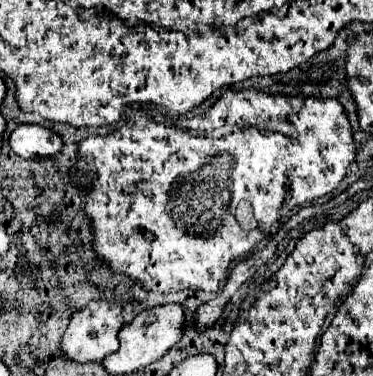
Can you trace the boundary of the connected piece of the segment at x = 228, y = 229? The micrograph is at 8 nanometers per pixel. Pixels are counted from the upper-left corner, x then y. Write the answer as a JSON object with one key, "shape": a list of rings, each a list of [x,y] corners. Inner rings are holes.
{"shape":[[[248,88],[242,92],[226,90],[222,94],[222,98],[208,112],[194,116],[194,118],[186,118],[180,114],[168,112],[166,108],[162,108],[158,118],[150,118],[144,112],[136,112],[136,114],[128,116],[128,120],[124,122],[122,128],[110,132],[108,136],[90,136],[82,144],[78,144],[78,148],[80,148],[78,150],[78,166],[86,168],[86,170],[96,170],[96,184],[92,186],[88,200],[86,200],[86,214],[92,218],[92,234],[94,234],[96,254],[100,256],[102,262],[110,264],[110,270],[124,272],[124,274],[140,280],[146,290],[160,292],[160,294],[178,292],[184,288],[202,290],[202,292],[218,292],[220,282],[226,280],[226,276],[228,276],[228,266],[234,260],[246,256],[254,248],[254,244],[264,238],[266,230],[280,218],[280,212],[282,212],[282,206],[284,206],[288,192],[290,192],[290,208],[306,204],[318,196],[324,196],[338,186],[338,182],[346,176],[348,164],[352,164],[356,158],[356,144],[352,138],[352,126],[348,122],[344,106],[338,100],[314,98],[314,96],[308,96],[304,100],[290,100],[288,96],[266,94],[266,92],[254,90],[254,88]],[[234,200],[246,200],[254,206],[254,218],[258,218],[258,226],[254,230],[246,232],[246,230],[242,230],[242,226],[238,226],[238,220],[234,214],[236,210],[232,206]]]}

